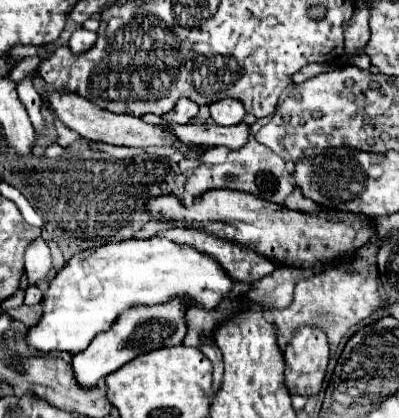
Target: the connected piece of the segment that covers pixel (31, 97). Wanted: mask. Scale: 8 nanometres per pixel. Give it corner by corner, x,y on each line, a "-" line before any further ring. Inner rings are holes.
25,77
25,79
17,85
17,93
19,93
19,99
21,99
21,103
25,105
29,117
31,117
31,123
33,123
37,135
45,135
47,127
45,127
45,121
43,121
43,117
41,117
41,103
43,103
43,99
41,99
39,93
33,89
33,83
31,83
29,77

